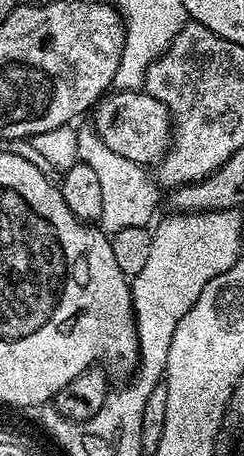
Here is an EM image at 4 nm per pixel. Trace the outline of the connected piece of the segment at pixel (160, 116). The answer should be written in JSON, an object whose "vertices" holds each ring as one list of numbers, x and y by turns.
{"vertices":[[145,89,136,91,111,90,93,108,92,126,98,135,112,149,112,153,120,153,120,157,128,157,128,161,143,165,154,165,166,153,170,142,172,128,170,114,165,105,156,101]]}

